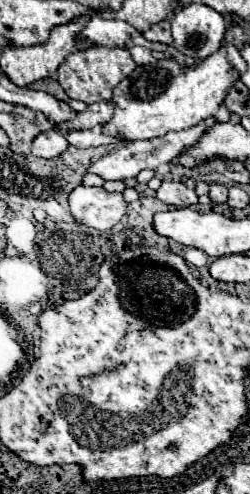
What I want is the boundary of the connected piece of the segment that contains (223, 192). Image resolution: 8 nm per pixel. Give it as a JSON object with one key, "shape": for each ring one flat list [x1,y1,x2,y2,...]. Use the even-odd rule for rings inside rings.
{"shape":[[213,183,211,191,209,191,209,197,211,197,213,203,225,203,227,201,227,187,219,185,219,183]]}

